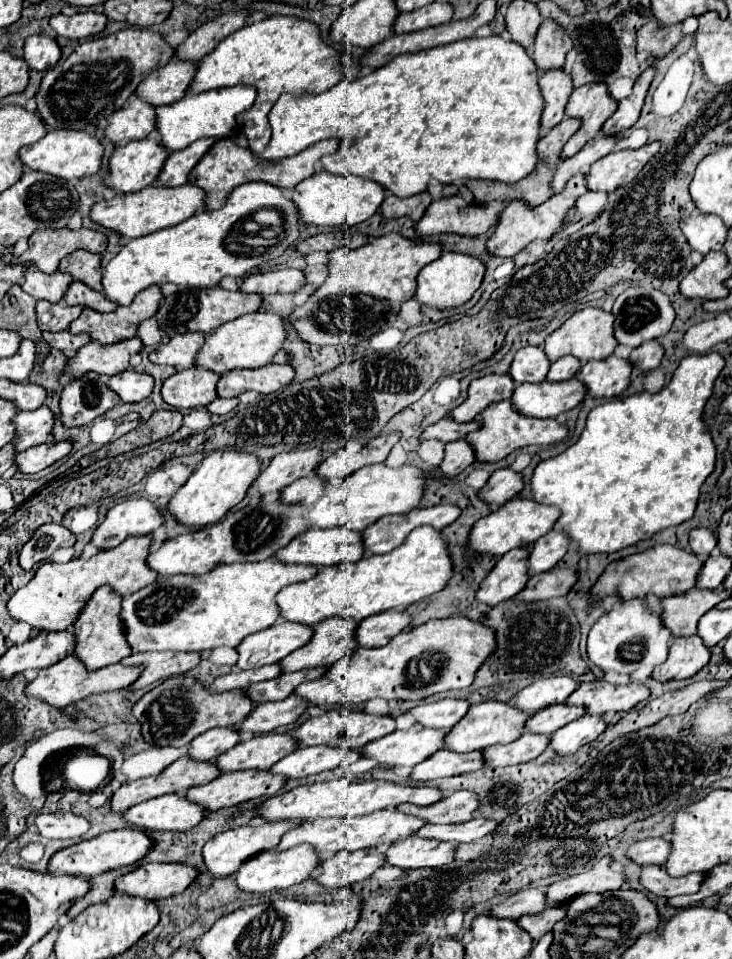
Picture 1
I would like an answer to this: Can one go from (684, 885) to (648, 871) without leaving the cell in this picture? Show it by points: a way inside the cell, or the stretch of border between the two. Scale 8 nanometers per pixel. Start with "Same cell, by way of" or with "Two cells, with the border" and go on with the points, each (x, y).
Same cell, by way of (666, 880)

